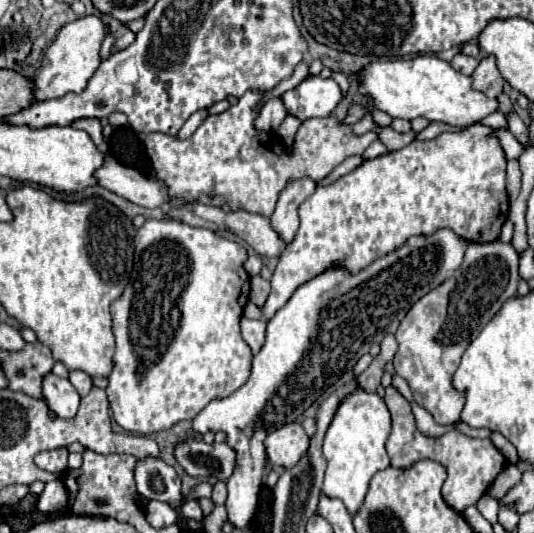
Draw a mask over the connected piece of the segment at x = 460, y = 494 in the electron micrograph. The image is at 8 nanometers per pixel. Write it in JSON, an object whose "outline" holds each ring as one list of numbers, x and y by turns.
{"outline":[[394,386,386,388,384,402,392,414,392,434,386,442,386,450,388,450,392,464,398,468,406,468,422,458,432,458,432,460,442,462,448,470,448,478,442,486,442,496,444,496,446,504,452,506,454,510,464,512,464,508,468,508,470,504,476,504,486,494,486,490,494,482,494,478,506,468,508,462,506,462,504,454,492,444,490,438,486,438,486,440,470,438,456,428,448,430,446,434,442,434,438,438,422,434,416,428,416,420,410,410,410,402]]}

